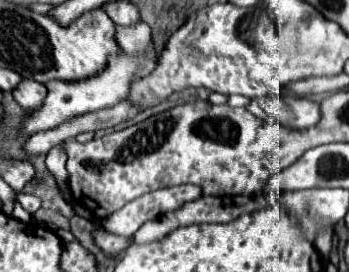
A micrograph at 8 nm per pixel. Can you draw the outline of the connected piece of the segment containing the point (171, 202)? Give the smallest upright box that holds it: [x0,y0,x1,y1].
[106,185,202,235]

